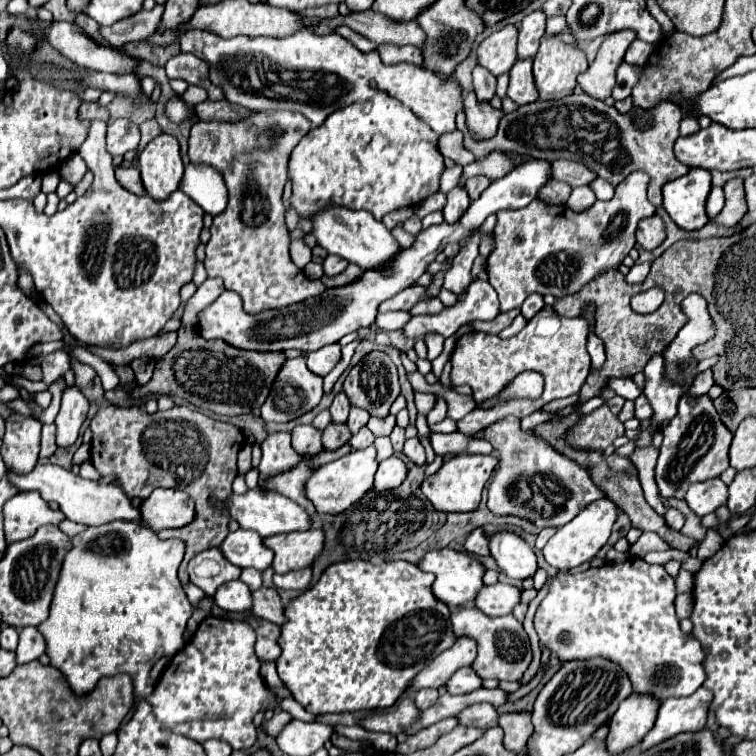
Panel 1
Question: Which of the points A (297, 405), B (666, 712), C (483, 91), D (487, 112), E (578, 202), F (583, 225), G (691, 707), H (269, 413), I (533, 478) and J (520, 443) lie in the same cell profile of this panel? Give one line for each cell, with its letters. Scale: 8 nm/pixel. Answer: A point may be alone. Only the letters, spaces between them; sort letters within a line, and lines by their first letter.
A H
B G
C
D
E
F
I J

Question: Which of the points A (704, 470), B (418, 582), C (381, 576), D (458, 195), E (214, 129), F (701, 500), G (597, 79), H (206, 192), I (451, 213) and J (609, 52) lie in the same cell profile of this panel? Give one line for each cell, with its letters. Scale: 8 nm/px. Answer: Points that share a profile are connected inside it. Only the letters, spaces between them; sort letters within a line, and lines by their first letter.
A
B C
D I
E
F
G J
H

